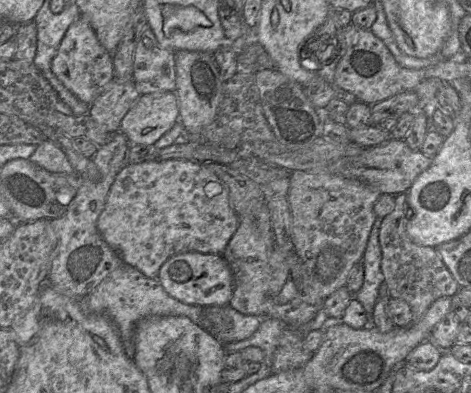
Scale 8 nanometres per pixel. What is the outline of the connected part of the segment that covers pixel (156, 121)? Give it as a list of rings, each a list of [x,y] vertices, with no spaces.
[[[156,92],[140,95],[138,100],[123,117],[119,132],[123,133],[130,144],[154,146],[169,132],[179,119],[178,99],[175,92]]]

